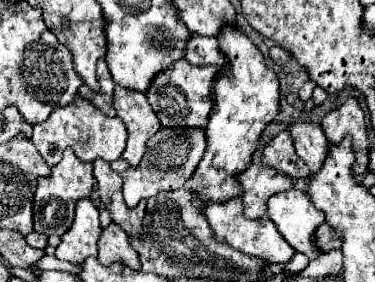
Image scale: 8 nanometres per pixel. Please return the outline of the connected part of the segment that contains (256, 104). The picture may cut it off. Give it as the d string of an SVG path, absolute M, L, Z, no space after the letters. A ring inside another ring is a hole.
M235 27L221 29L221 33L217 35L217 41L219 41L221 51L229 59L229 73L221 73L217 77L217 81L215 81L215 87L213 87L213 103L215 103L215 107L209 113L209 125L207 125L207 131L205 131L207 149L205 149L203 159L199 161L195 173L191 175L191 179L185 185L187 191L193 191L193 193L199 195L203 207L207 203L211 203L211 201L229 201L231 197L241 197L243 195L241 185L237 185L237 175L243 173L243 169L247 169L255 149L259 147L259 137L261 137L263 129L271 121L275 121L275 115L279 113L279 81L277 81L277 75L265 65L263 55L253 45L253 41L247 39Z

